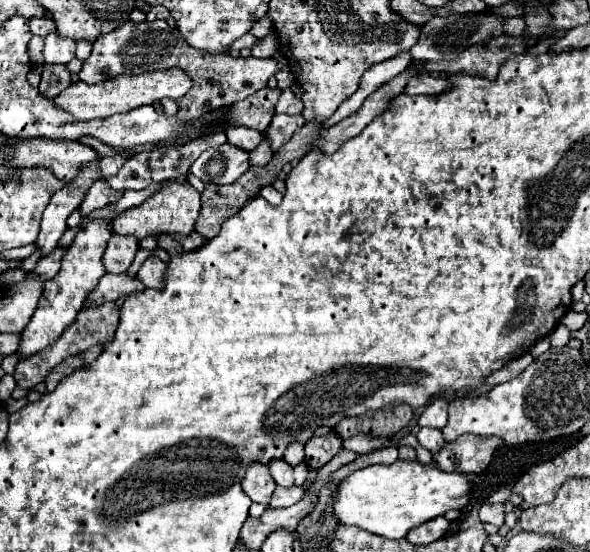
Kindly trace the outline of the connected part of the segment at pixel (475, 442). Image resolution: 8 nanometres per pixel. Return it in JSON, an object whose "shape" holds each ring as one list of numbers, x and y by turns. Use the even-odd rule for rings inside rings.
{"shape":[[461,435,453,443,445,443,445,447,433,455,433,461,443,467,443,471,457,473,483,473,495,451,505,449,503,439,481,439,475,435]]}

